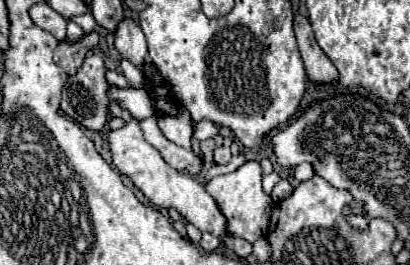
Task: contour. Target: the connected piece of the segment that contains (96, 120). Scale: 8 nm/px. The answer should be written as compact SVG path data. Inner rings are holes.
M89 53L81 69L67 79L61 109L79 125L101 131L109 119L107 87L103 59L97 53Z

